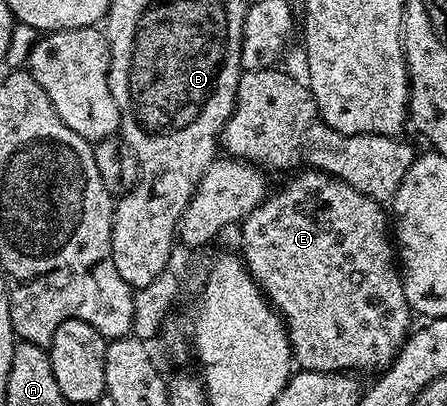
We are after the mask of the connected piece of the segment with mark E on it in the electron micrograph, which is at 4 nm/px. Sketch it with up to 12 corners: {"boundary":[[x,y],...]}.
{"boundary":[[304,169],[242,258],[305,371],[413,330],[377,200]]}

